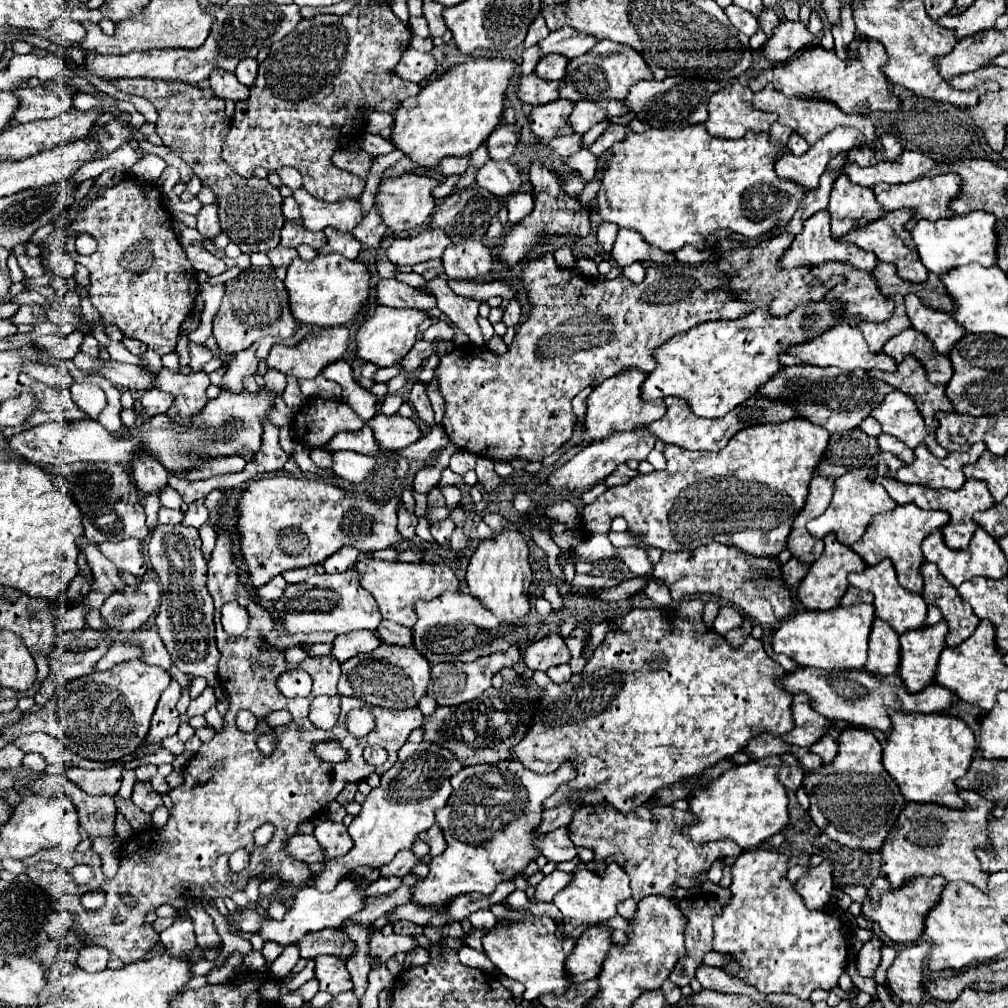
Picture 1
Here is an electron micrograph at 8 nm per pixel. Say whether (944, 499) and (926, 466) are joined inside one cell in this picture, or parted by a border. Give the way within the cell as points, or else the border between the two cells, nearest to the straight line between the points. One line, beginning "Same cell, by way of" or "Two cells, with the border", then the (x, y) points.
Two cells, with the border (892, 476), (896, 478), (896, 481), (905, 484), (926, 486), (932, 489), (946, 488), (954, 491), (962, 488), (968, 479)

